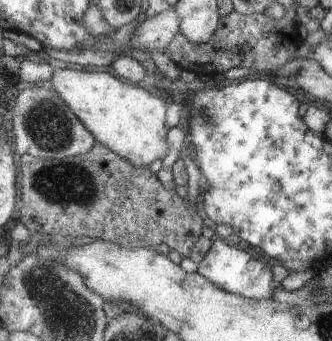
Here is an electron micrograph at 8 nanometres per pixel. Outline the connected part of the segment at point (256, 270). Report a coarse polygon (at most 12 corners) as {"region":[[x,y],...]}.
{"region":[[219,237],[199,274],[233,295],[273,301],[273,267]]}

